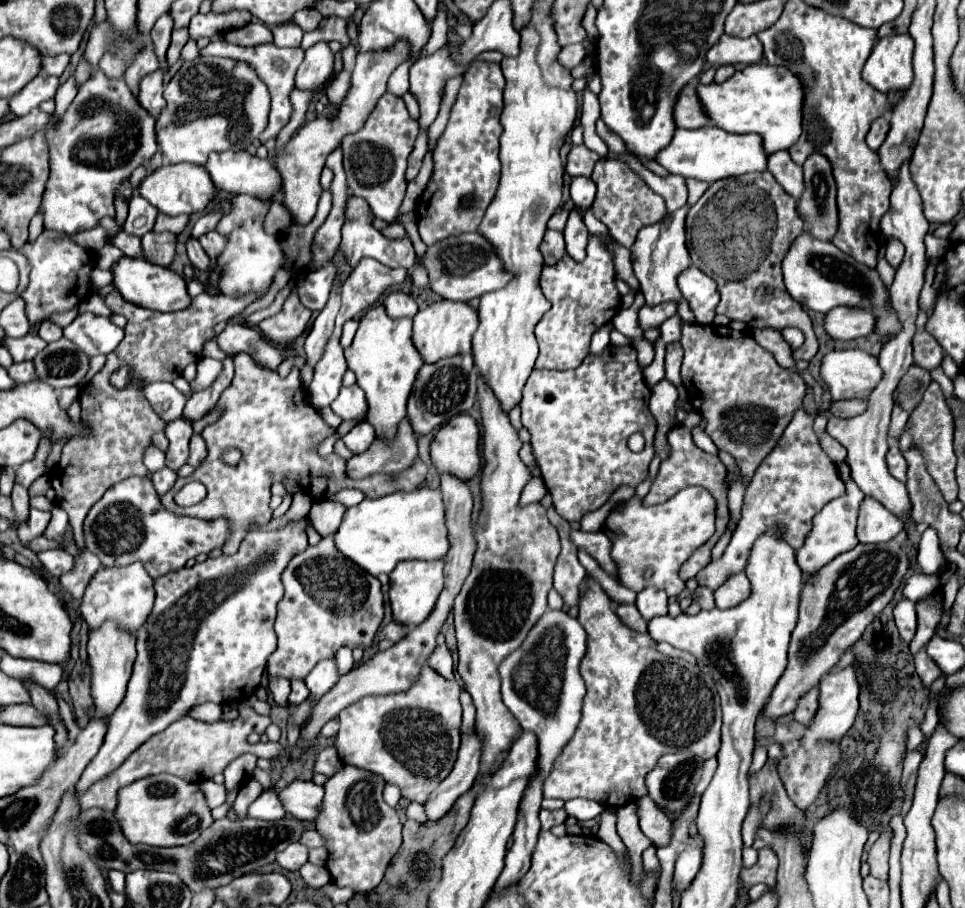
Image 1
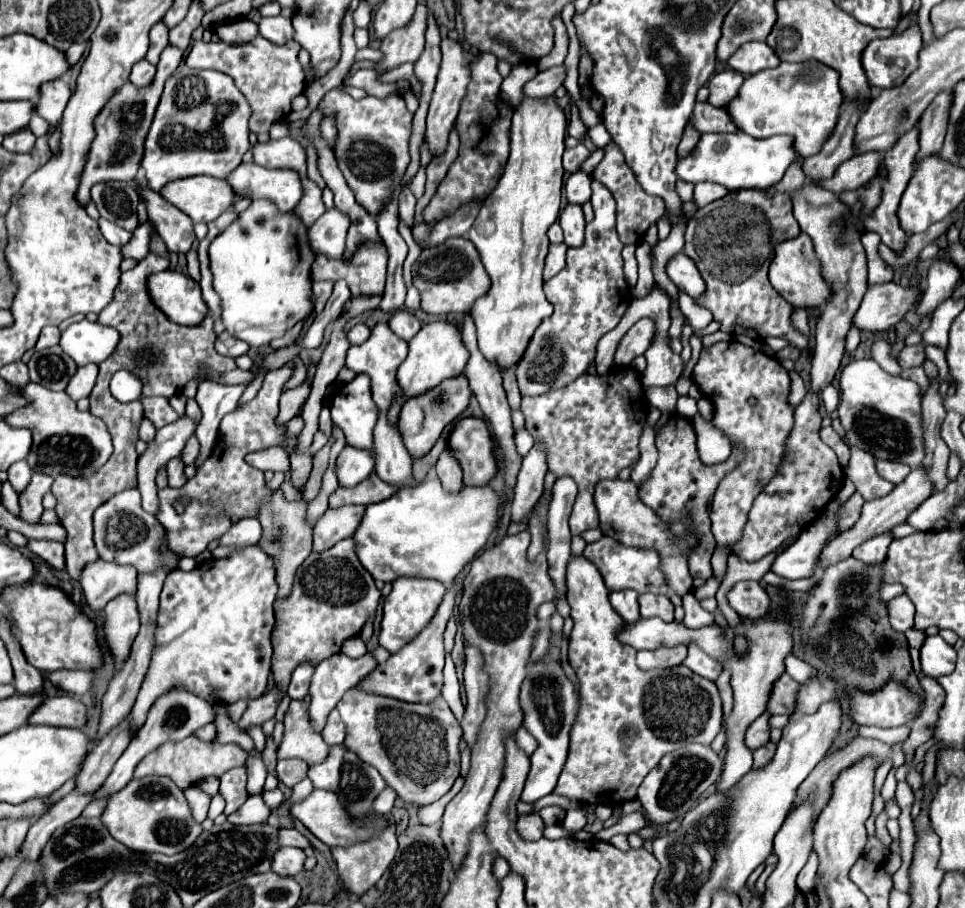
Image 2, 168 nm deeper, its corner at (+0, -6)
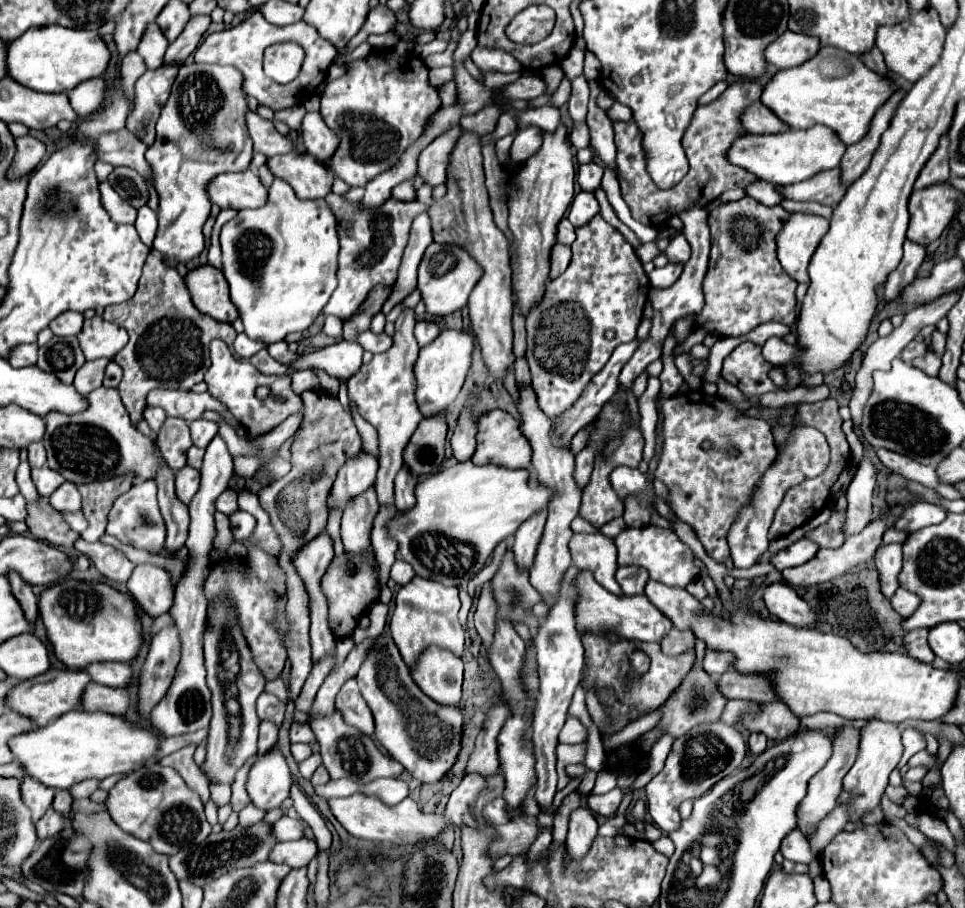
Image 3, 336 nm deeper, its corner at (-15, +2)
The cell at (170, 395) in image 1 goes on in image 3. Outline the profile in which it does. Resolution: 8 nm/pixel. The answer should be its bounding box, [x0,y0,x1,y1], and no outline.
[147,390,237,430]

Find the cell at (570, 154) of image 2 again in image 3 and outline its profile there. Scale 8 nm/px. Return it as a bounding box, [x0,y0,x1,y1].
[569,122,591,150]

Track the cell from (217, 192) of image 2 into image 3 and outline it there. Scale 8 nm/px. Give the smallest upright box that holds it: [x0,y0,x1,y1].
[209,170,267,208]

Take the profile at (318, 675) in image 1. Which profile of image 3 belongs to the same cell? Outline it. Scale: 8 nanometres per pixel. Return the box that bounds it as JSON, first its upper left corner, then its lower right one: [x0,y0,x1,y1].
[299,756,321,780]

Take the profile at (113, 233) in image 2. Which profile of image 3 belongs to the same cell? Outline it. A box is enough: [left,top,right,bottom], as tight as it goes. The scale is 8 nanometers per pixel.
[99,180,137,224]

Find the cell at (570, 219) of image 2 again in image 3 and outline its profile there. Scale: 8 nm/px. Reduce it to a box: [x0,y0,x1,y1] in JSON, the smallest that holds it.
[567,192,599,226]

